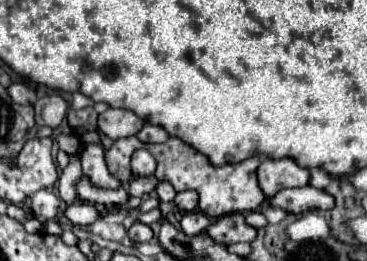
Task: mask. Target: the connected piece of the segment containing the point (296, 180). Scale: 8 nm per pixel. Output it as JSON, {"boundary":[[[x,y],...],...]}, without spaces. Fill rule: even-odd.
{"boundary":[[[265,158],[257,168],[259,188],[267,198],[275,196],[283,188],[295,188],[295,186],[307,186],[309,182],[309,170],[297,166],[293,160],[271,160]]]}

